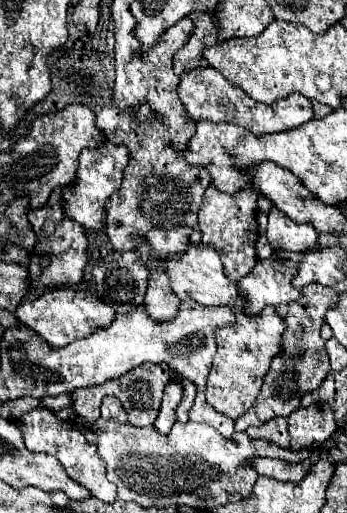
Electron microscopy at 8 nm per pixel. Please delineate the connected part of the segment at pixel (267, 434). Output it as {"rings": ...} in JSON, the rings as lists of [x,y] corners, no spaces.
{"rings":[[[273,418],[271,422],[265,422],[263,426],[249,426],[247,428],[249,438],[263,438],[269,442],[275,442],[281,448],[289,448],[289,430],[287,430],[287,418]]]}

